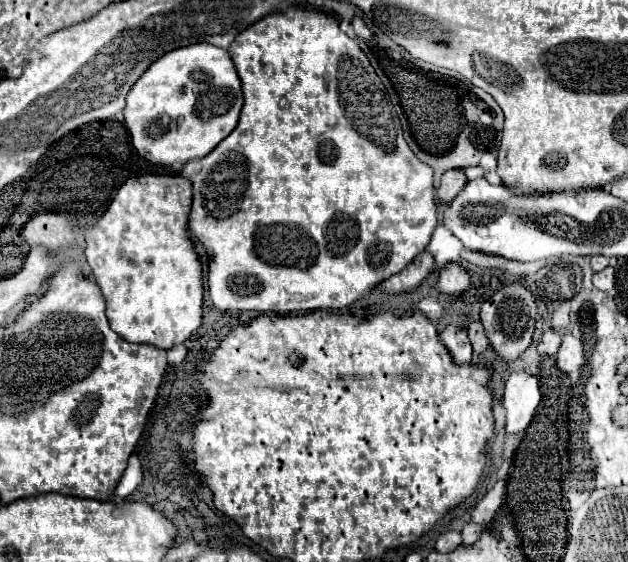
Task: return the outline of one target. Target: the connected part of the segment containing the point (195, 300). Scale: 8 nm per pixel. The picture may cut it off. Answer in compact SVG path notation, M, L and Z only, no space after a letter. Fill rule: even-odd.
M147 173L130 177L116 193L106 213L86 231L86 259L94 279L106 299L110 327L130 343L150 343L170 349L184 343L202 321L202 263L188 237L188 215L192 205L192 185L176 175Z

